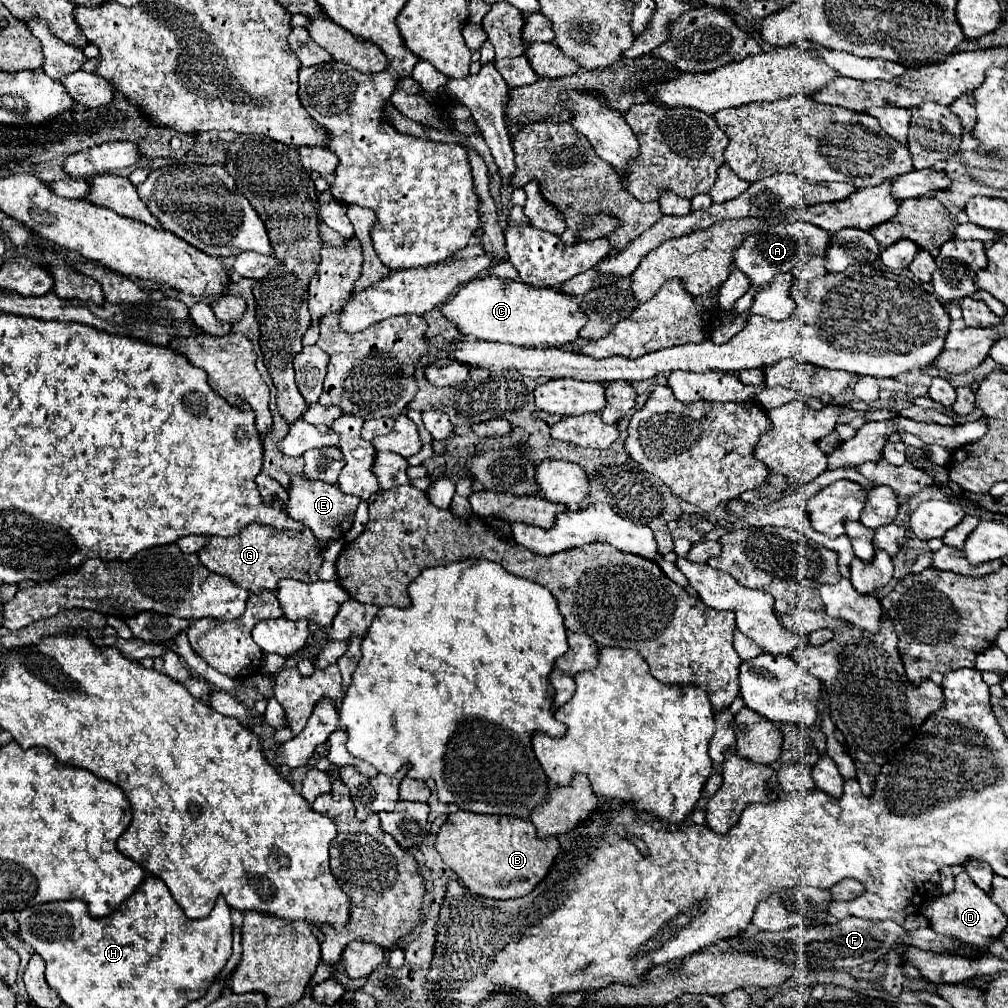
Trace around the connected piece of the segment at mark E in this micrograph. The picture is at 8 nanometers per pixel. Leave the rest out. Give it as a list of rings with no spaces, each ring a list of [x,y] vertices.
[[[291,477],[291,485],[287,487],[289,501],[285,505],[285,511],[289,517],[303,521],[319,539],[341,539],[353,525],[353,515],[359,505],[359,497],[341,493],[337,485],[329,485],[323,481],[313,481],[303,477]]]

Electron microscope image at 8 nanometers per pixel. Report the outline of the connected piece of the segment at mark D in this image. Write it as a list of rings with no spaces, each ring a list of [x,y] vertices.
[[[965,871],[955,877],[955,889],[949,895],[927,899],[921,907],[921,913],[929,919],[933,931],[949,937],[959,937],[963,943],[971,943],[977,947],[983,947],[989,937],[999,937],[999,933],[1007,925],[1005,913],[1001,913],[1001,909],[993,905],[991,897],[983,889],[979,889]]]

